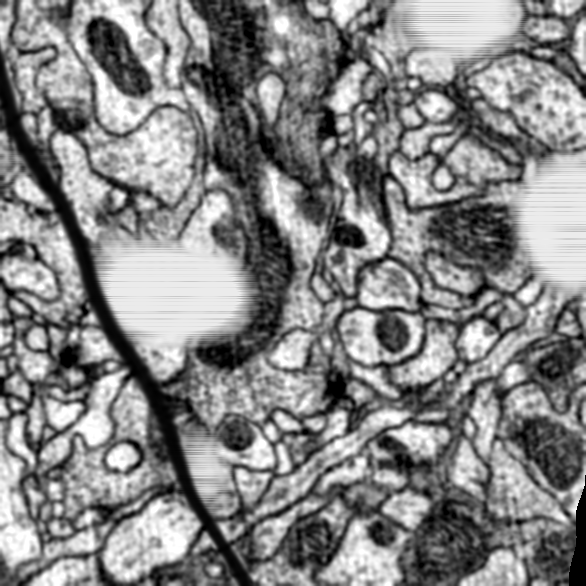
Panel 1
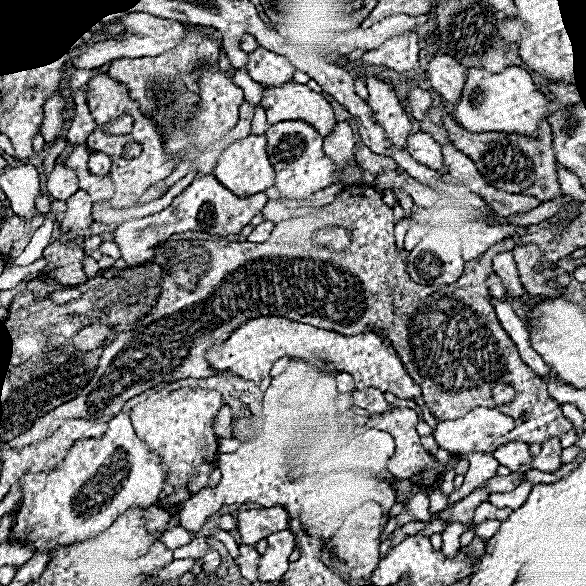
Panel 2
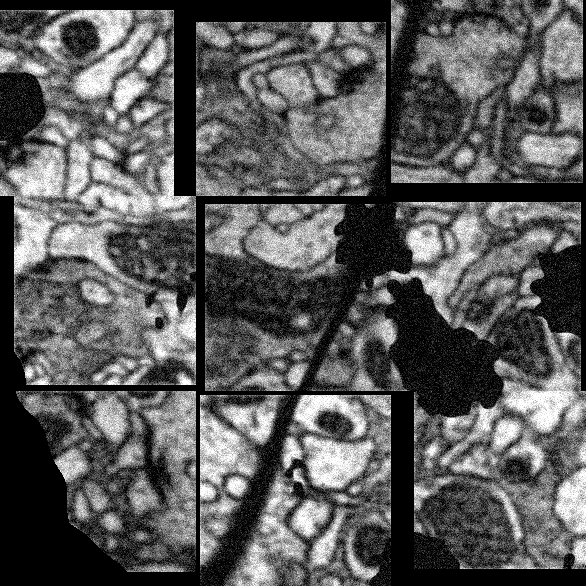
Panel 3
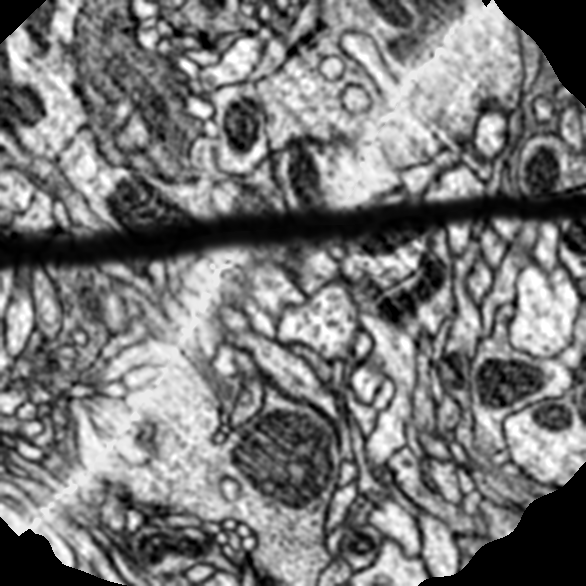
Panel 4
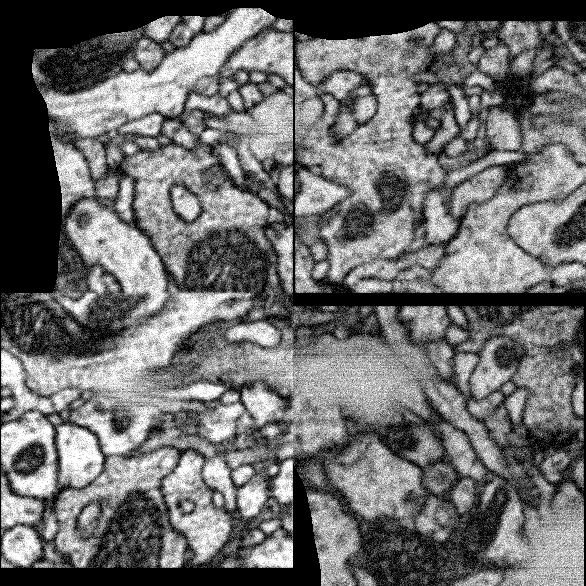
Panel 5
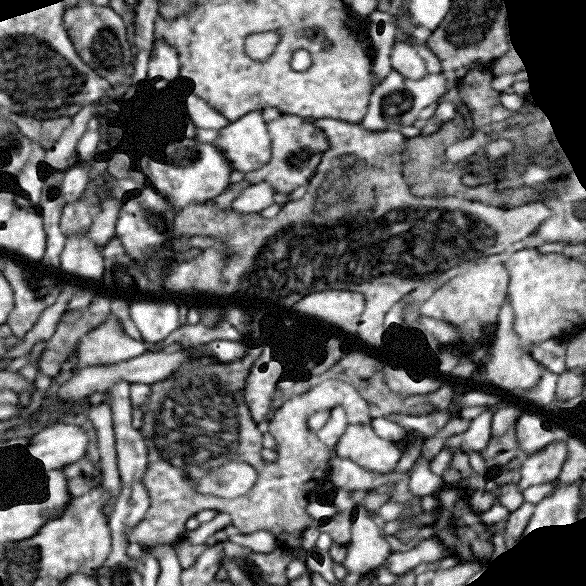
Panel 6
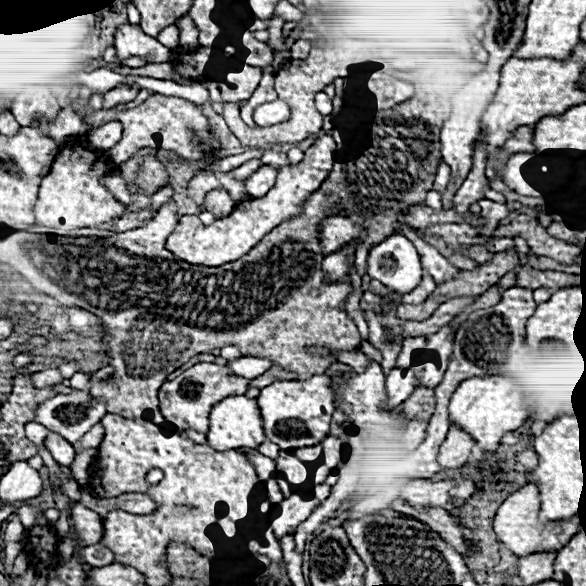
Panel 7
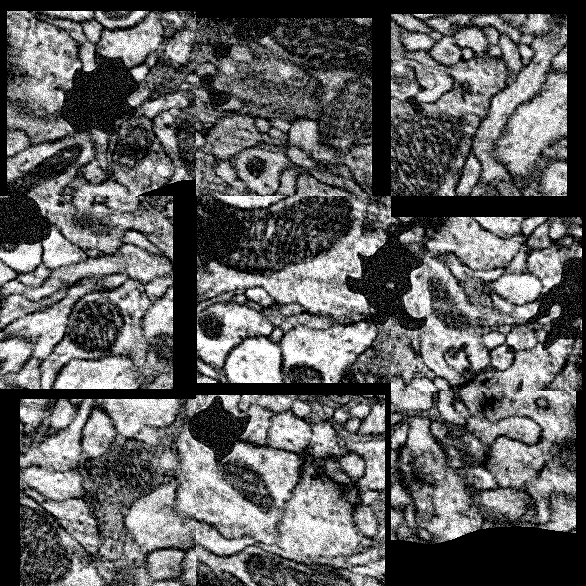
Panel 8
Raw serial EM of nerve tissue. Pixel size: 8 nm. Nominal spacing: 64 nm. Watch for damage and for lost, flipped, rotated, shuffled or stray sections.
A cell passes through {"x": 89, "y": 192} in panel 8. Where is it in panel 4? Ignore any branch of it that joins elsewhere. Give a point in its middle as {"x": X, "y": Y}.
{"x": 569, "y": 125}

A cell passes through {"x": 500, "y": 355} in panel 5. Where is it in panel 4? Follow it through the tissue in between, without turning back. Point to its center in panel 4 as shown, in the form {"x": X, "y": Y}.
{"x": 365, "y": 379}

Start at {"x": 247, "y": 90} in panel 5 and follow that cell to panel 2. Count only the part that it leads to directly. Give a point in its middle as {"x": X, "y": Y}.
{"x": 460, "y": 511}

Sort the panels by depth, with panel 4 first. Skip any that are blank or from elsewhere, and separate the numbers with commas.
4, 3, 6, 7, 8, 2, 1, 5

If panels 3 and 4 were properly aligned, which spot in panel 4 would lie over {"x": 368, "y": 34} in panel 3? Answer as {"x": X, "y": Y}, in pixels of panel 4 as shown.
{"x": 131, "y": 480}

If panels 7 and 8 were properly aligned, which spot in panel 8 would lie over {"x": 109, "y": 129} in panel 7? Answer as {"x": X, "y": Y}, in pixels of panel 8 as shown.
{"x": 354, "y": 460}

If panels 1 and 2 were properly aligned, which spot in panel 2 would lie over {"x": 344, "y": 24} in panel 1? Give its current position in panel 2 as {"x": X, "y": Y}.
{"x": 11, "y": 288}

